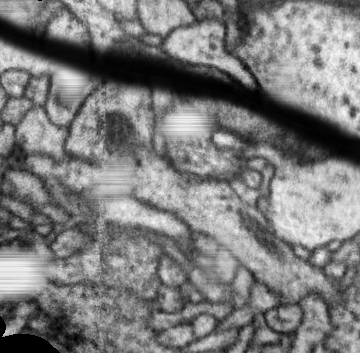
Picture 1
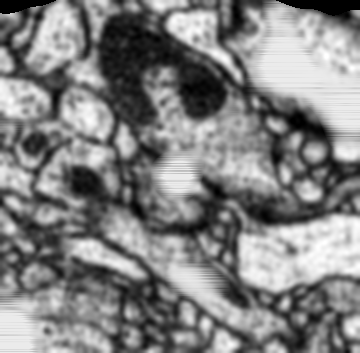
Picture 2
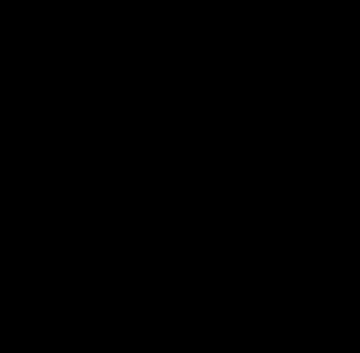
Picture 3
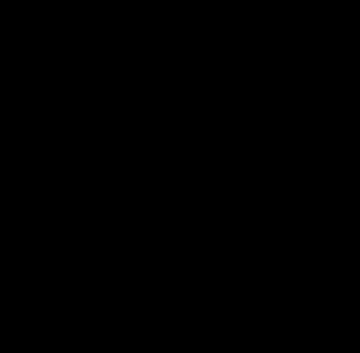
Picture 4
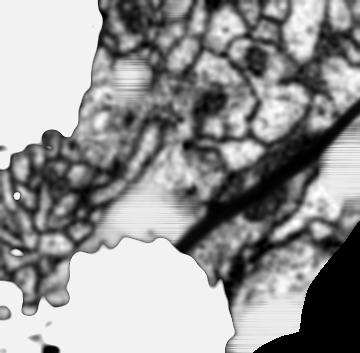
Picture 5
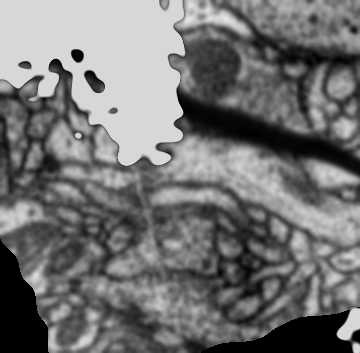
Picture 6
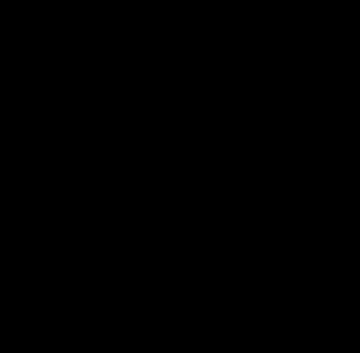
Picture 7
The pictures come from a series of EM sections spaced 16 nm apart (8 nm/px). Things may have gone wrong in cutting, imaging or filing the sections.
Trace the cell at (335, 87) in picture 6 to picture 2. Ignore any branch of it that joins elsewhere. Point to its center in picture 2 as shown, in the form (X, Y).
(314, 152)

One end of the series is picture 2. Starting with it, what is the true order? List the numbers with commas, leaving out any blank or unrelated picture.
2, 1, 6, 5

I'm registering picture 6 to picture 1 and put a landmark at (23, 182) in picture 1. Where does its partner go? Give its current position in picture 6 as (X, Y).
(63, 189)

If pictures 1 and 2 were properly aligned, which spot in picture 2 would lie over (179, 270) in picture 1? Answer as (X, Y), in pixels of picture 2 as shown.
(142, 313)

